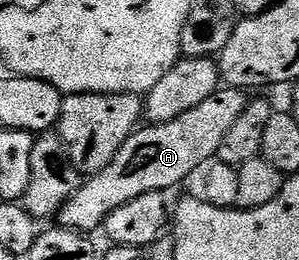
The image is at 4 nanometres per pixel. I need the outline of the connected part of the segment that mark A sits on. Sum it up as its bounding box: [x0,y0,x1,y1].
[59,86,249,234]

